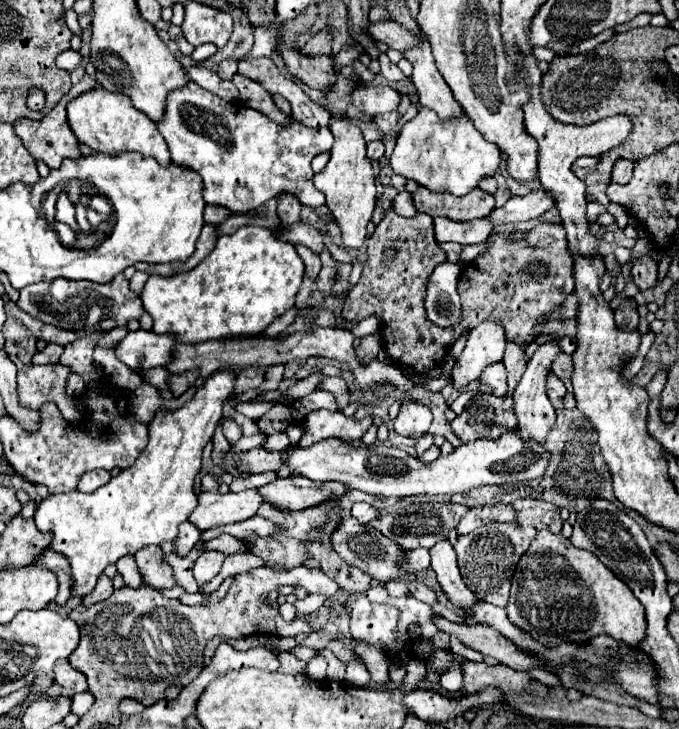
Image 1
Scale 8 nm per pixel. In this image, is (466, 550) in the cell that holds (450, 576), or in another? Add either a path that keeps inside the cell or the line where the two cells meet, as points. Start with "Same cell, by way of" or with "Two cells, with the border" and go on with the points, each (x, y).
Two cells, with the border (456, 553), (457, 564), (464, 583), (481, 602)

